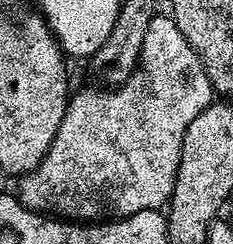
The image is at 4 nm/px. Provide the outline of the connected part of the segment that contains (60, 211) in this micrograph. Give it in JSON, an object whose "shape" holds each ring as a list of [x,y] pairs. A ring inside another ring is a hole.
{"shape":[[[156,16],[150,21],[145,41],[142,42],[139,66],[134,75],[135,81],[136,84],[129,91],[122,91],[126,89],[80,91],[77,95],[75,92],[69,98],[68,108],[62,117],[62,125],[58,125],[58,133],[54,133],[54,141],[50,145],[50,149],[43,155],[39,165],[33,171],[29,171],[27,175],[19,176],[18,183],[20,183],[20,191],[18,190],[18,198],[24,206],[29,207],[31,211],[47,213],[49,216],[59,217],[65,221],[115,221],[130,217],[139,211],[155,211],[167,204],[168,200],[172,197],[172,186],[176,180],[176,170],[180,164],[182,137],[186,133],[190,121],[194,121],[194,117],[198,117],[198,113],[202,113],[202,109],[207,107],[214,99],[214,92],[208,80],[204,63],[198,57],[196,50],[188,44],[186,37],[178,29],[173,16]]]}

